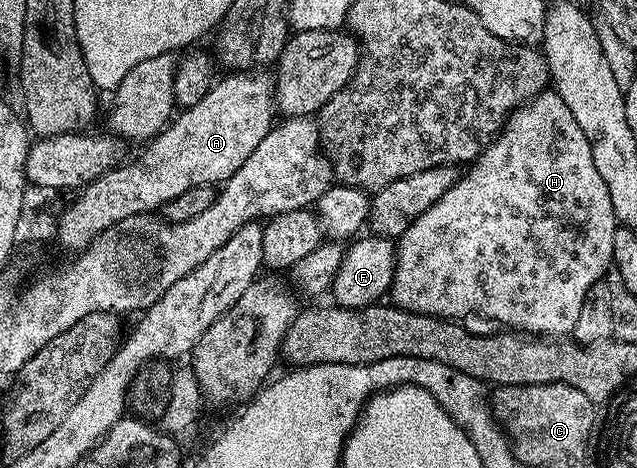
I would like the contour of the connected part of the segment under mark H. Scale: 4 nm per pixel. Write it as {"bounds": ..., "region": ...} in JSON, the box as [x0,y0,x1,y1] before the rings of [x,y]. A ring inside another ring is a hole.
{"bounds":[389,91,616,339],"region":[[[543,91],[537,97],[530,98],[525,105],[514,110],[509,117],[506,118],[505,126],[501,133],[486,146],[486,150],[476,158],[469,166],[467,173],[463,172],[459,176],[458,181],[446,194],[440,196],[436,203],[432,203],[430,207],[414,222],[407,227],[407,230],[397,238],[396,256],[394,258],[394,281],[390,284],[389,300],[393,302],[399,309],[406,309],[409,313],[425,313],[427,317],[440,317],[443,319],[458,319],[461,313],[479,313],[482,317],[491,317],[494,321],[499,321],[499,326],[505,327],[510,331],[517,331],[523,335],[537,335],[540,337],[549,337],[551,339],[562,339],[570,335],[573,328],[576,327],[576,321],[580,316],[581,308],[584,307],[587,298],[591,296],[590,288],[594,284],[601,282],[605,278],[607,269],[611,268],[613,262],[613,235],[616,228],[616,218],[614,208],[612,207],[612,199],[608,195],[608,187],[604,187],[604,179],[600,179],[600,171],[596,171],[596,163],[592,159],[592,147],[590,141],[584,135],[584,131],[580,127],[580,123],[576,123],[576,119],[572,115],[572,111],[568,111],[568,107],[564,103],[564,99],[556,91]]]}

